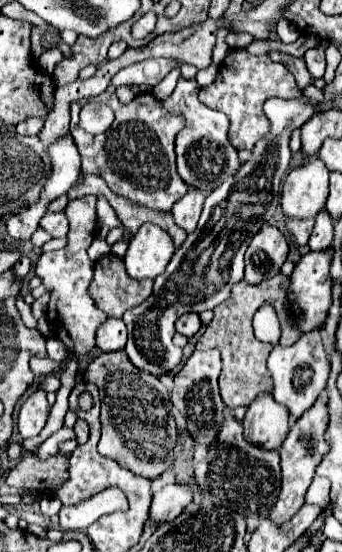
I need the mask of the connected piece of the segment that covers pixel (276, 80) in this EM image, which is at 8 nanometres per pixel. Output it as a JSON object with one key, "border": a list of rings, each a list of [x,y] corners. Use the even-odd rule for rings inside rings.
{"border":[[[230,48],[224,62],[220,64],[218,78],[210,84],[200,88],[198,99],[208,108],[220,110],[230,120],[228,140],[234,148],[254,148],[254,142],[262,138],[268,130],[266,116],[262,112],[264,100],[278,96],[278,98],[300,98],[302,90],[296,86],[294,76],[280,64],[274,62],[270,56],[252,56],[246,48]]]}

